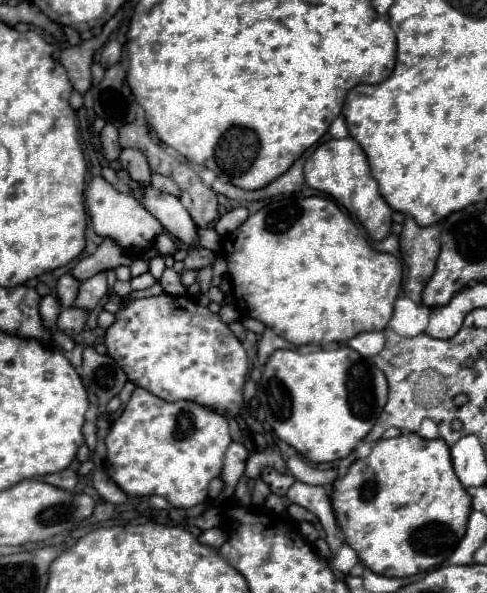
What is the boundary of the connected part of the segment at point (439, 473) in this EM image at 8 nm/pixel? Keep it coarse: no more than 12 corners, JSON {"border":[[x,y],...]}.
{"border":[[379,439],[331,505],[367,569],[413,577],[467,533],[447,443]]}

